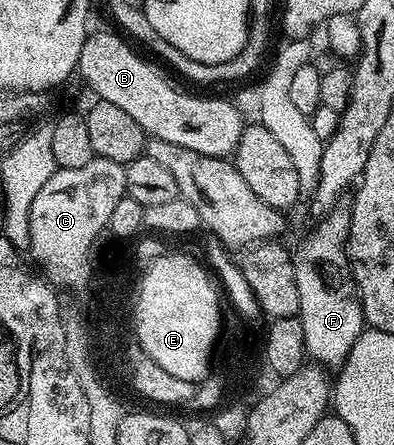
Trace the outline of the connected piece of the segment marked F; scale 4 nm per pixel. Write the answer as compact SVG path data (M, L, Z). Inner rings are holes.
M337 205L332 211L322 216L316 231L311 231L299 243L299 248L294 248L293 256L296 269L296 281L300 307L297 314L301 329L305 333L305 349L307 355L324 369L338 369L349 357L351 346L357 337L365 330L363 306L359 300L359 291L351 276L351 263L347 259L345 246L349 237L349 221L351 208L347 205Z

